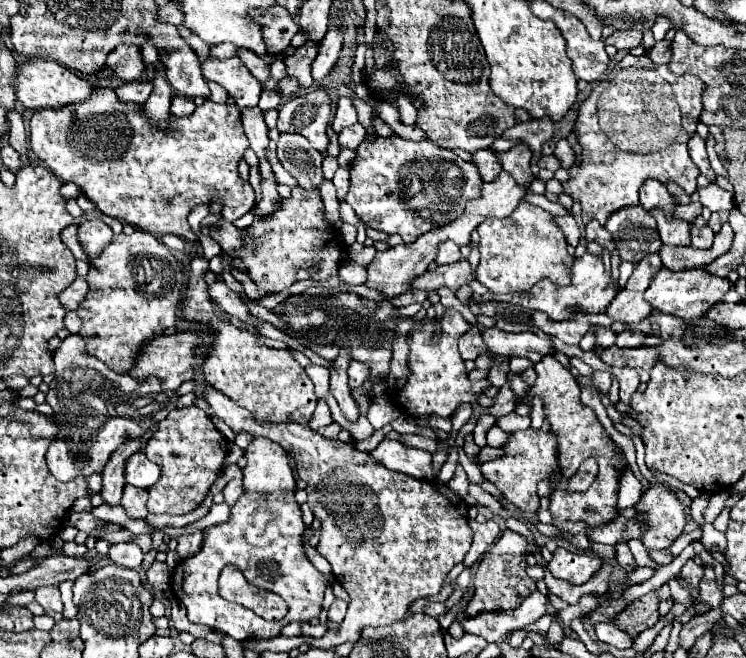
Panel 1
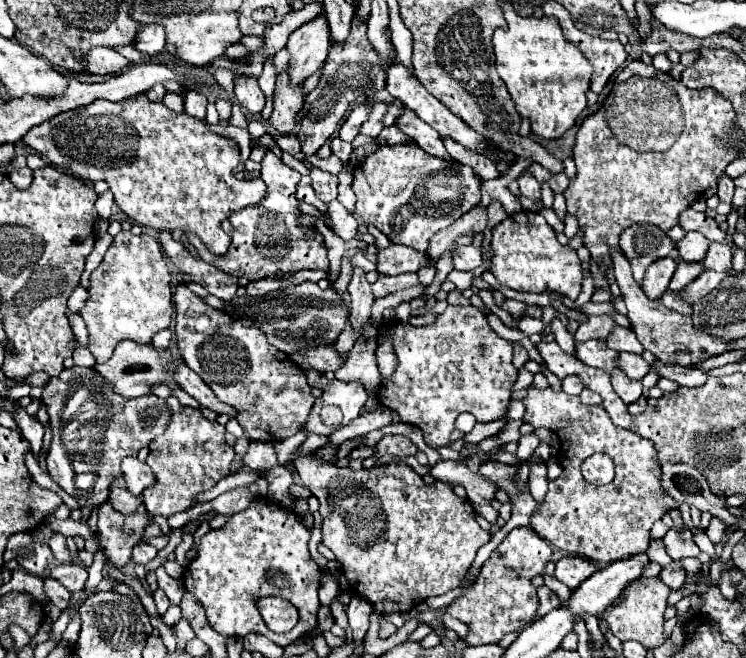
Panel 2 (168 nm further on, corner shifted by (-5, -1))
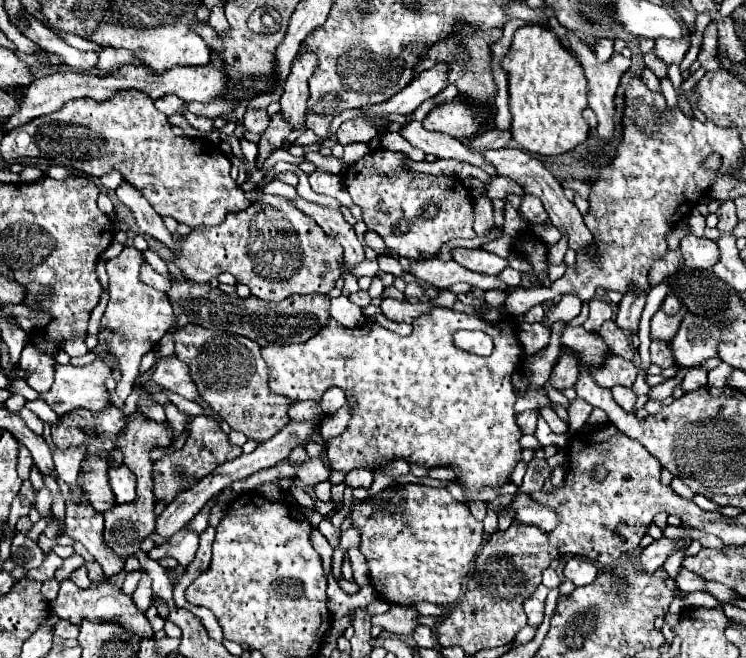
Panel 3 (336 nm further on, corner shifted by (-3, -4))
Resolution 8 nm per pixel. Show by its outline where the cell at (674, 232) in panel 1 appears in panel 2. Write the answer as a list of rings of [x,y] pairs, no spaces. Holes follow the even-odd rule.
[[[688,232],[678,242],[678,254],[684,262],[702,262],[708,246],[710,246],[710,240],[706,240],[700,232]]]

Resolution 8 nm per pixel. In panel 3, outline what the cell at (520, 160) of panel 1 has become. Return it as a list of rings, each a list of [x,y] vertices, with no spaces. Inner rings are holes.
[[[524,195],[520,211],[524,213],[526,221],[530,221],[530,223],[544,223],[548,219],[548,213],[544,211],[542,201],[536,195]]]

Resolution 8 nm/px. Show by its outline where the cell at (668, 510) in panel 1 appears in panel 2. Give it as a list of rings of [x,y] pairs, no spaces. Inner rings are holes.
[[[672,528],[666,536],[664,536],[664,544],[666,544],[666,552],[670,554],[672,560],[680,560],[680,558],[698,558],[700,548],[692,542],[692,532],[690,530],[676,530]]]

